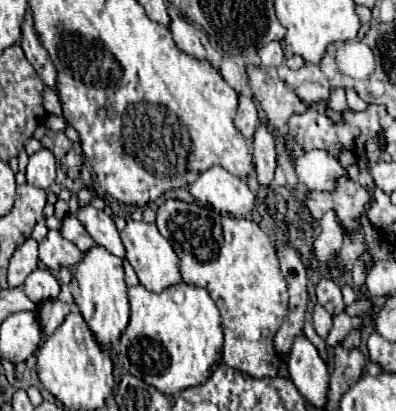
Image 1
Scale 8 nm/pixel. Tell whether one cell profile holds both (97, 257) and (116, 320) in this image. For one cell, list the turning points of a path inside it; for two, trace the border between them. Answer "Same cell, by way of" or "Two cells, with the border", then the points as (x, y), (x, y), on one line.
Same cell, by way of (107, 295)

